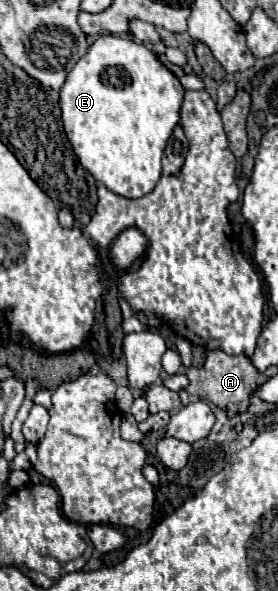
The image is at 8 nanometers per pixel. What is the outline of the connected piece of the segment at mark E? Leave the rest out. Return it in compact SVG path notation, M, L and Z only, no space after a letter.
M101 34L67 74L59 100L63 128L81 166L119 196L149 194L161 176L161 156L179 122L183 94L181 82L143 44Z

